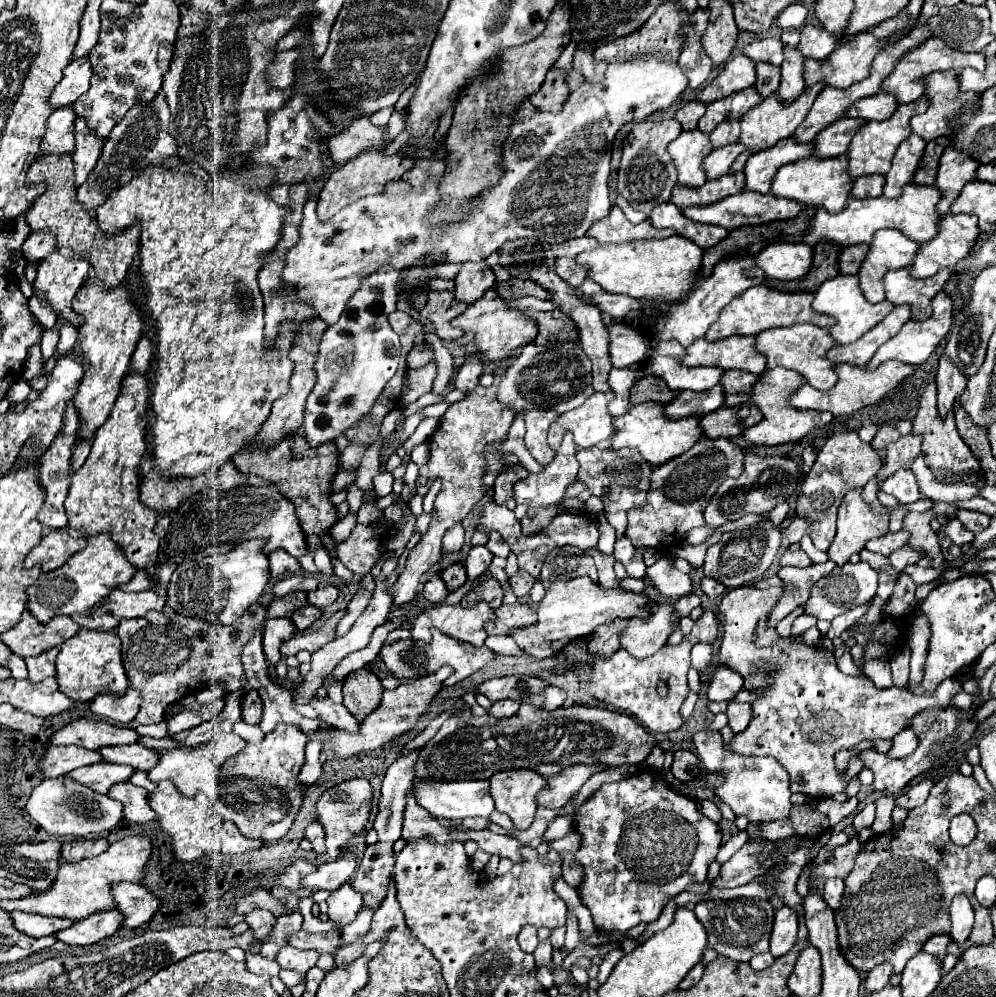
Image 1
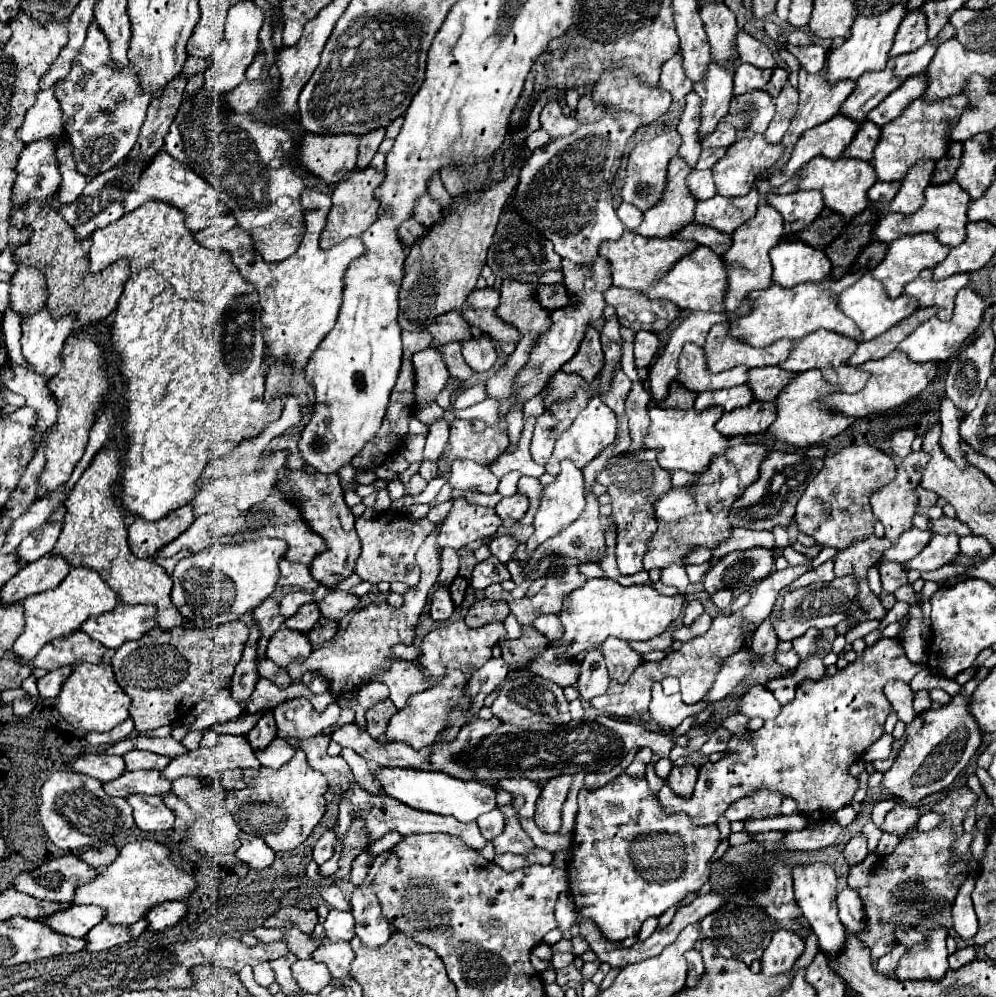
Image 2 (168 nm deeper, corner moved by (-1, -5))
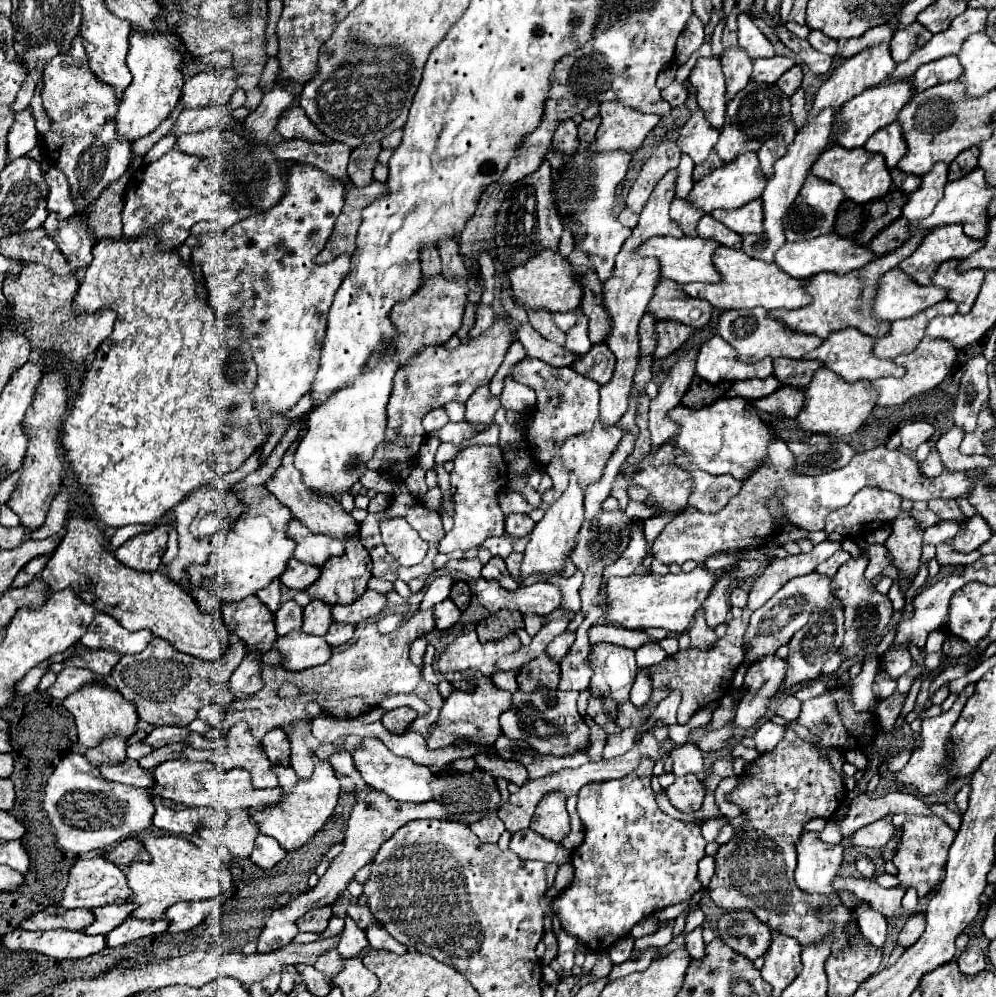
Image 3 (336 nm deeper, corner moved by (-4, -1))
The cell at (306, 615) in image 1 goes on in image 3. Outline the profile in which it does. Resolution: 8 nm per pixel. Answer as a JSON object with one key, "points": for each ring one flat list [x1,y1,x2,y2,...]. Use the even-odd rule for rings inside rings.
{"points":[[332,623,330,631,326,633,326,641,330,647,340,647,344,643,348,643,354,637,356,625,344,625,344,623]]}

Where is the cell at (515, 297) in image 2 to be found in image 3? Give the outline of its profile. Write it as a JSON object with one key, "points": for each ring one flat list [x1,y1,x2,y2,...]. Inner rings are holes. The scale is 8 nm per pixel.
{"points":[[558,251,556,253,540,253,532,257,532,261,526,261,524,265,518,265,508,273,510,285,514,295,528,307,546,307,552,313,568,313,576,311,580,305,582,297,582,287,580,287,580,275,578,271,570,265,566,257,562,257]]}

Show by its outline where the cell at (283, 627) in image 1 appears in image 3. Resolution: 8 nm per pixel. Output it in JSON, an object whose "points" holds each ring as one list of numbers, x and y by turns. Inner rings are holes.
{"points":[[294,631,276,639,276,649,282,653,282,667,288,671,302,671,324,665,332,657,332,647,324,637]]}

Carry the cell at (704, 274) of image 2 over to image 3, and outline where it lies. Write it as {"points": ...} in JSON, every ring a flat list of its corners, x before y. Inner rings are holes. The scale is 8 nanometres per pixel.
{"points":[[720,247,714,253,714,265,722,275,720,285,714,285,714,283,688,283,688,285,684,285,684,291,690,297,710,301,712,307,716,307,720,311,752,309,752,307,764,307,768,311,770,309,780,309,780,307,798,309,798,307,804,307,808,303,812,303,812,297,808,297,808,293,804,289,806,279,788,277,788,273,784,273,776,263,766,263,766,261,744,255,742,251]]}

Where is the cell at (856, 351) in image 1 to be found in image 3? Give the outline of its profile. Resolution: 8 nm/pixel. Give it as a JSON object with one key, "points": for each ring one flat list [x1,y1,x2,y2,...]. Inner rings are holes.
{"points":[[946,299,942,303,936,303,936,305,920,311,920,313,916,313,914,317,894,321,890,333,876,339,874,355,880,359,886,359,886,357,898,357,898,355,912,353,912,349,916,349,916,345,922,341,926,327,934,317,954,315,954,313,958,313,956,303]]}

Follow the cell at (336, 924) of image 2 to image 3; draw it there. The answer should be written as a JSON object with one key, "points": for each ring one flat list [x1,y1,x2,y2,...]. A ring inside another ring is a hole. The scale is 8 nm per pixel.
{"points":[[346,917,344,919,344,933,340,937,340,943,338,943,338,955,342,959,346,957,360,957,366,949,368,949,368,939,366,939,366,933,362,929,356,927,356,923]]}

